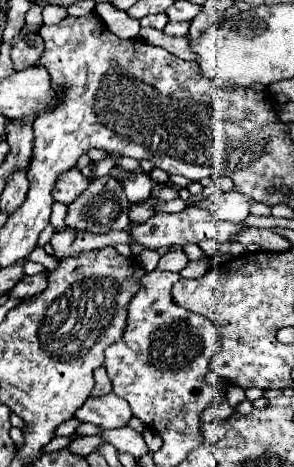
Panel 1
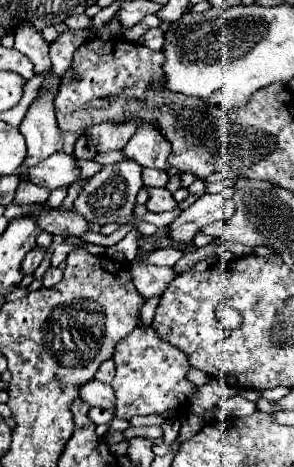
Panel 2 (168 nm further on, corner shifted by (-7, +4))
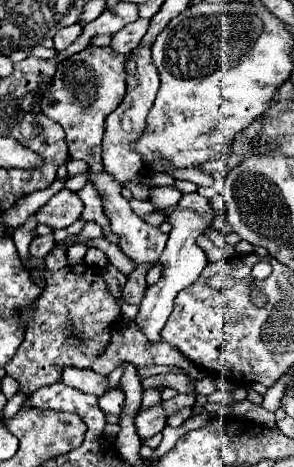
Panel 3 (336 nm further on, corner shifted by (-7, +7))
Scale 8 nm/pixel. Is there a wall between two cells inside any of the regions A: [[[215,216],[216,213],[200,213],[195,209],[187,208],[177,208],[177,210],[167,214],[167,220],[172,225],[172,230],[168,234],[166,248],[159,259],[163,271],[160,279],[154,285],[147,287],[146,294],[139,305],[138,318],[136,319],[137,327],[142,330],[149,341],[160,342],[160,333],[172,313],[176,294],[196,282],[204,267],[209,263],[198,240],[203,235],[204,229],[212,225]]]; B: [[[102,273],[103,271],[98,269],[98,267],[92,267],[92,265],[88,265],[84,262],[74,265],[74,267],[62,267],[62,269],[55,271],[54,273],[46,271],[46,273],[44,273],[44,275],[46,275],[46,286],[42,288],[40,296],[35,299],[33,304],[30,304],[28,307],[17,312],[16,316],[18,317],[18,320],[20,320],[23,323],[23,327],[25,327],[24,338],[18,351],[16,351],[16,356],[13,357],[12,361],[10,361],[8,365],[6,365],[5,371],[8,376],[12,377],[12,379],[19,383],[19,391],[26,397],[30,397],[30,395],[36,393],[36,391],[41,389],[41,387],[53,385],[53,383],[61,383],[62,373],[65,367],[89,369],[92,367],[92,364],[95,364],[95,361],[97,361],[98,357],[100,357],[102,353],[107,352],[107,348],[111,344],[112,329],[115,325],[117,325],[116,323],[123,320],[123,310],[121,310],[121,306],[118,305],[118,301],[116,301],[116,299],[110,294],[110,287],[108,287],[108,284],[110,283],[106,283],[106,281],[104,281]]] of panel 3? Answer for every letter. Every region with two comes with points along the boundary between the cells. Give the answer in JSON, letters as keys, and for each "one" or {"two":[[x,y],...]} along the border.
{"A":"one","B":"one"}

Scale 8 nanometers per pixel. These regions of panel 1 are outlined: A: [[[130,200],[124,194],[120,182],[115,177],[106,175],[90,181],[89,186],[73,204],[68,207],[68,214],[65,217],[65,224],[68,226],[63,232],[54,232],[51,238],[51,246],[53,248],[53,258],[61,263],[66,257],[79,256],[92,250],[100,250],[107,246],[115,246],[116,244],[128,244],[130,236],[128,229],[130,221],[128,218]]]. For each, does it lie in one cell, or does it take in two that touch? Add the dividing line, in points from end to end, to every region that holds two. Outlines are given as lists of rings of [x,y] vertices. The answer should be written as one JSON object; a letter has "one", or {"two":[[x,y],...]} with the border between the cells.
{"A":{"two":[[68,228],[92,233],[107,233],[111,230],[122,229],[127,231]]}}

